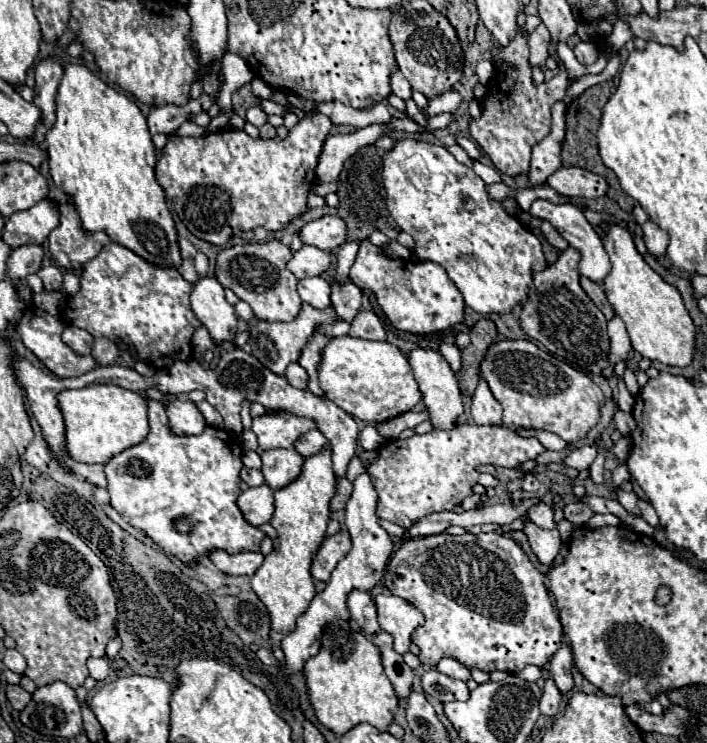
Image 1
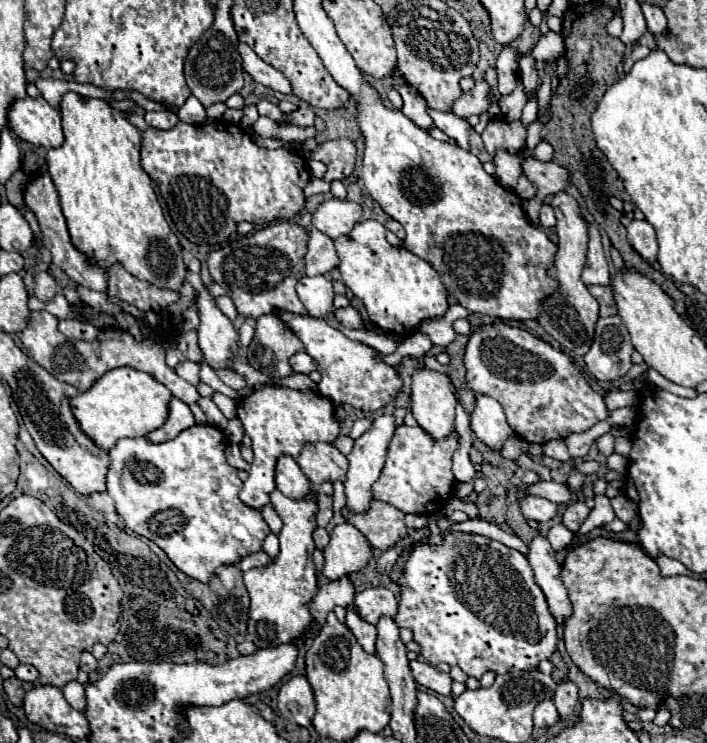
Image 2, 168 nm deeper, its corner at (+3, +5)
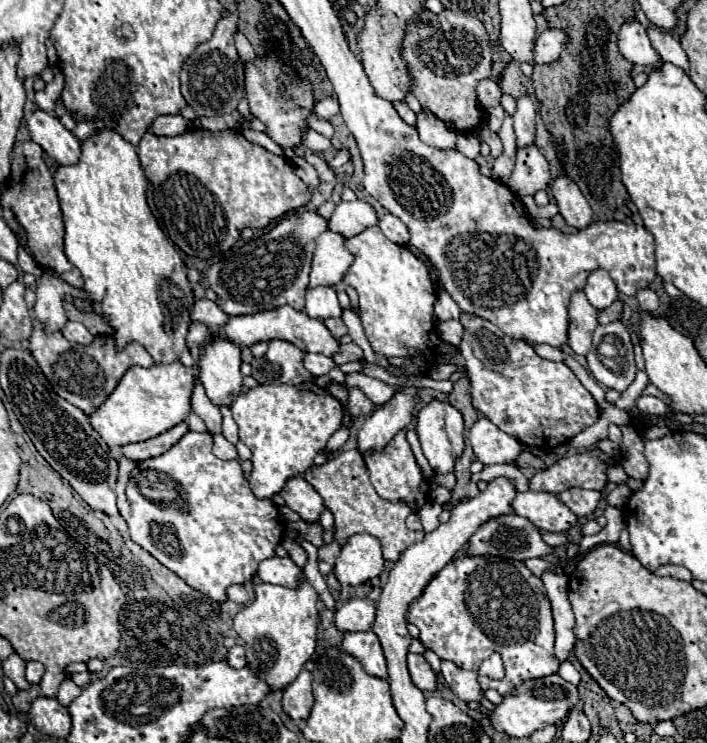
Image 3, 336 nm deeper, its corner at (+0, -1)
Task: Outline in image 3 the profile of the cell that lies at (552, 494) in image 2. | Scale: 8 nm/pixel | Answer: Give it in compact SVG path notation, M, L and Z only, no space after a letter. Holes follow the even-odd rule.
M569 488L569 490L561 492L559 498L577 516L589 516L589 514L595 512L595 508L597 508L597 504L601 500L601 492L597 492L597 490L585 490L585 488Z

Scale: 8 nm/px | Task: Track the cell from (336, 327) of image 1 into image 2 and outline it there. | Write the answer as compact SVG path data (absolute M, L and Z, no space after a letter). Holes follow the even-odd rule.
M278 222L248 234L236 244L226 244L208 254L208 270L214 282L226 288L242 316L260 318L264 314L308 314L300 302L294 286L304 276L304 250L308 242L308 230L298 224Z

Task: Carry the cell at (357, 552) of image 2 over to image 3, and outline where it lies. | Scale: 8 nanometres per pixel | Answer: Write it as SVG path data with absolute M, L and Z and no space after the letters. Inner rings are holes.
M355 534L341 548L335 564L335 576L343 586L357 586L379 578L385 570L379 538L371 534Z

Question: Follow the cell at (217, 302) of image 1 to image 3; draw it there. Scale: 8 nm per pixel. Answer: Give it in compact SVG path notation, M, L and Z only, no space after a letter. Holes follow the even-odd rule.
M227 340L207 342L199 352L199 380L215 406L229 406L241 392L241 350Z

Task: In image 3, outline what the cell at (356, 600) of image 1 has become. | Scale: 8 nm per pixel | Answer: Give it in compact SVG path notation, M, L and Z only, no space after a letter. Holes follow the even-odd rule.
M347 632L343 638L343 650L357 658L363 670L375 678L387 678L387 664L381 650L381 642L375 632Z

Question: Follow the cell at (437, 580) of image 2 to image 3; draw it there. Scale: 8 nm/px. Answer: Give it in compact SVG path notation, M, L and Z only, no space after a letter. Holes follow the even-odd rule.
M459 554L451 560L427 588L423 594L409 606L407 620L419 628L419 640L425 648L433 650L441 660L451 660L459 668L465 670L479 670L481 662L489 658L493 652L501 654L505 676L501 680L493 680L487 676L479 676L479 684L483 690L497 690L501 696L509 696L519 684L531 678L543 678L555 674L559 670L559 660L553 654L553 616L551 604L545 596L545 588L541 578L533 576L523 562L517 560L503 560L495 556L463 556Z

